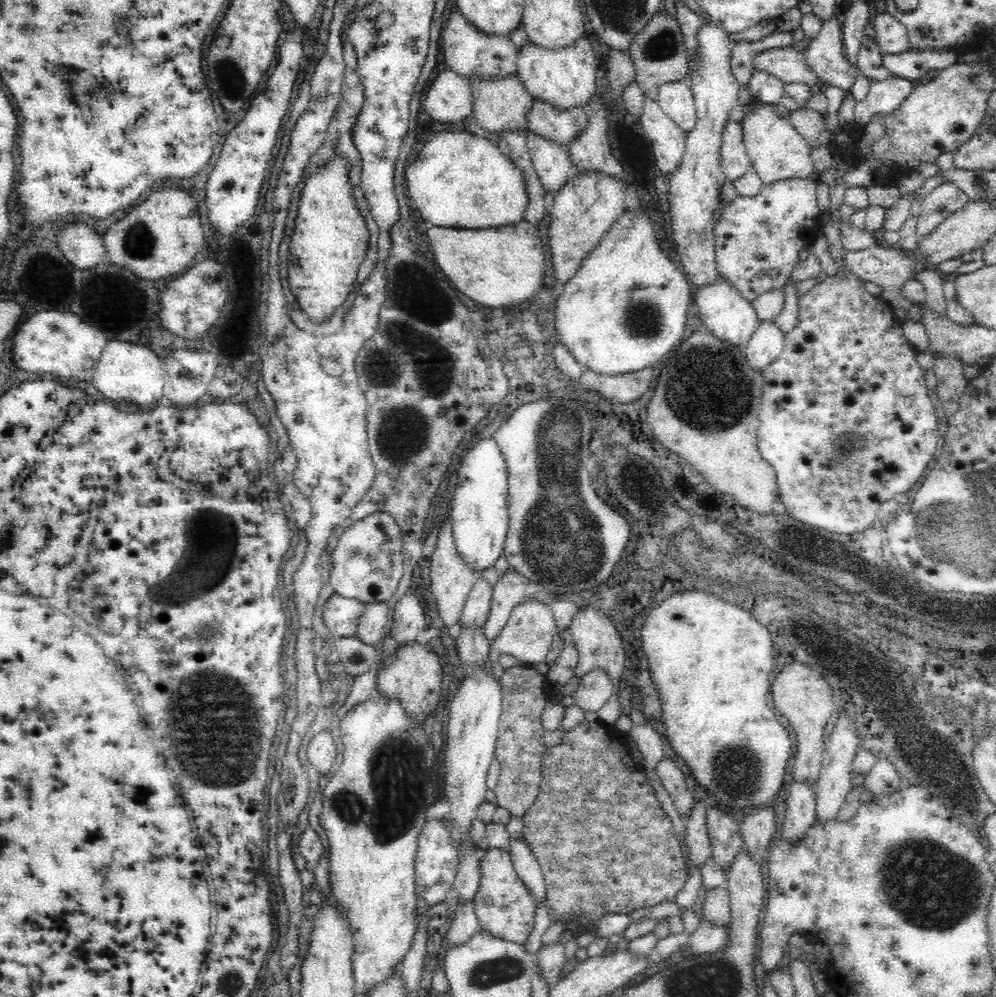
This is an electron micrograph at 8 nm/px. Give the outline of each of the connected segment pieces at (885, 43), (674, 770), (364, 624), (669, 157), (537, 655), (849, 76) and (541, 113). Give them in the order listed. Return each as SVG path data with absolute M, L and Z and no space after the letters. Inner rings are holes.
M878 13L872 23L876 45L884 55L903 53L910 49L910 37L905 26L890 13Z
M668 755L663 756L662 760L656 764L654 772L658 775L662 787L668 791L678 812L681 816L687 818L690 812L690 806L694 804L694 797L686 784L685 772Z
M386 602L364 603L355 636L366 644L375 645L382 637L385 637L384 628L388 624L388 615Z
M645 92L642 114L638 119L644 136L651 141L656 164L665 173L661 180L666 179L683 159L686 133L662 110L659 102L646 96Z
M536 599L518 602L510 616L508 616L506 624L502 626L498 636L489 640L488 657L493 665L494 678L499 681L503 674L504 669L498 660L501 654L515 656L522 664L535 665L545 662L556 635L559 635L559 628L550 604L537 601Z
M839 2L832 16L823 22L822 30L814 42L805 44L805 61L822 82L850 92L853 82L860 76L857 64L852 64L844 54L842 39L842 10L846 4Z
M535 97L524 117L528 130L566 147L588 124L584 107L572 106L562 110Z

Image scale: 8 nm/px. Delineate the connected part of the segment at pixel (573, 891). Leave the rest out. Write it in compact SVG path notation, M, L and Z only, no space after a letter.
M598 720L581 722L576 728L565 732L560 744L551 746L544 753L542 776L539 795L536 797L534 804L528 808L526 814L521 817L524 821L524 840L530 850L532 850L532 853L534 853L534 857L538 860L540 869L542 869L542 875L544 875L546 903L548 903L548 910L553 922L561 920L566 924L567 921L584 916L592 919L597 924L598 920L605 916L604 914L608 914L608 912L628 915L636 908L654 907L660 903L666 904L674 901L674 898L676 898L689 878L690 869L686 852L680 839L678 839L671 818L664 812L663 806L660 804L654 787L646 776L642 765L637 765L630 753L628 753L625 733L620 733L614 729L613 725L604 725Z

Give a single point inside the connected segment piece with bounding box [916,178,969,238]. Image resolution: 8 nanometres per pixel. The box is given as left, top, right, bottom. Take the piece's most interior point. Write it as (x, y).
(946, 198)

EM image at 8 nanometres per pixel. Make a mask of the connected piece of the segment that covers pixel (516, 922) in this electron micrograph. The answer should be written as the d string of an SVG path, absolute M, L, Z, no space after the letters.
M488 848L480 862L480 873L482 882L473 900L481 928L494 937L523 945L532 934L538 903L524 880L518 877L510 851Z

